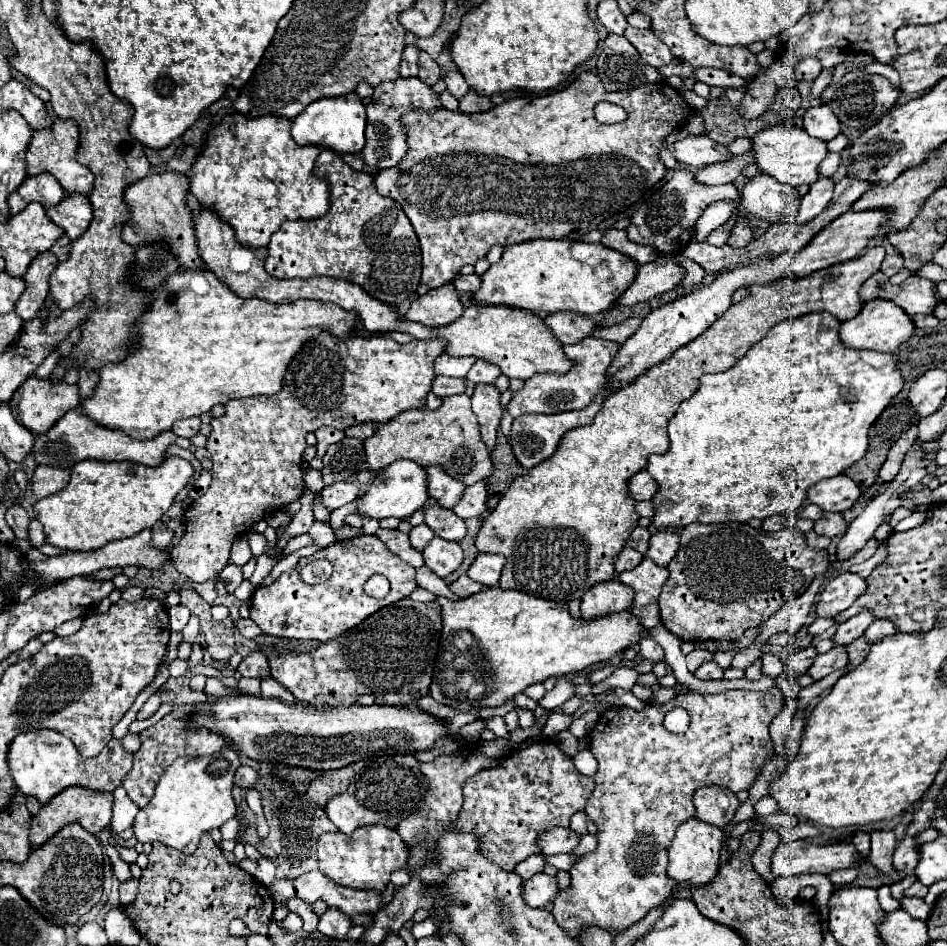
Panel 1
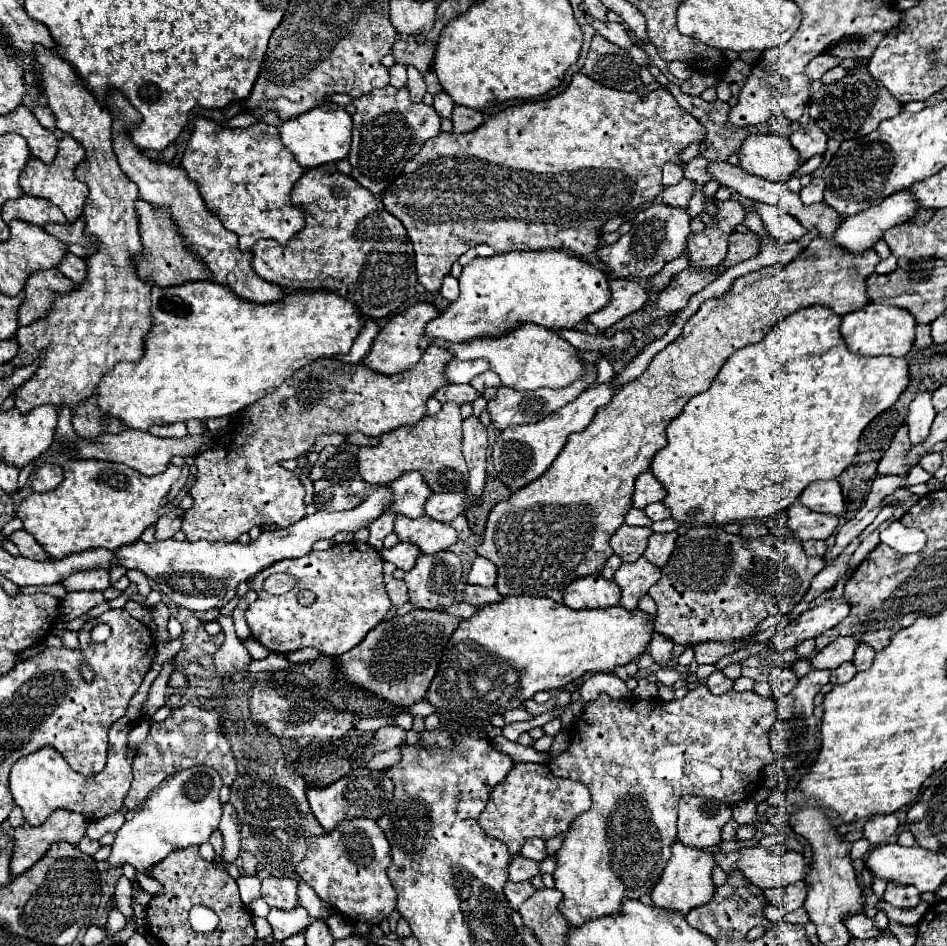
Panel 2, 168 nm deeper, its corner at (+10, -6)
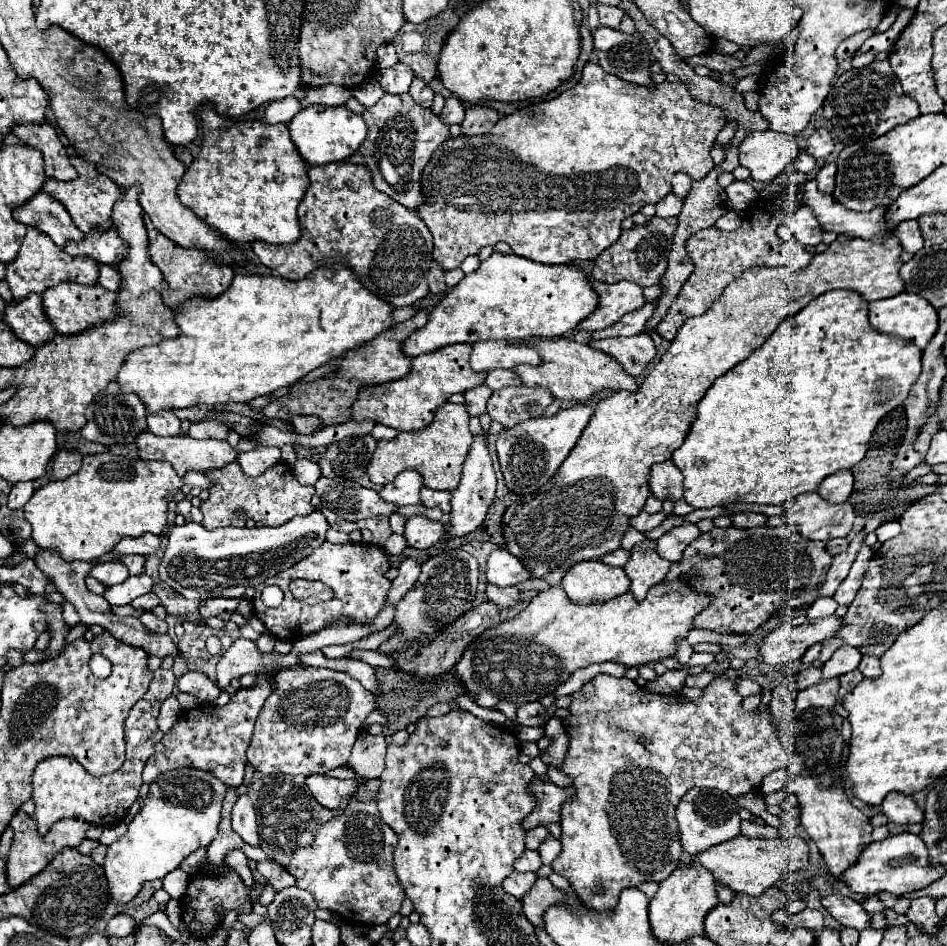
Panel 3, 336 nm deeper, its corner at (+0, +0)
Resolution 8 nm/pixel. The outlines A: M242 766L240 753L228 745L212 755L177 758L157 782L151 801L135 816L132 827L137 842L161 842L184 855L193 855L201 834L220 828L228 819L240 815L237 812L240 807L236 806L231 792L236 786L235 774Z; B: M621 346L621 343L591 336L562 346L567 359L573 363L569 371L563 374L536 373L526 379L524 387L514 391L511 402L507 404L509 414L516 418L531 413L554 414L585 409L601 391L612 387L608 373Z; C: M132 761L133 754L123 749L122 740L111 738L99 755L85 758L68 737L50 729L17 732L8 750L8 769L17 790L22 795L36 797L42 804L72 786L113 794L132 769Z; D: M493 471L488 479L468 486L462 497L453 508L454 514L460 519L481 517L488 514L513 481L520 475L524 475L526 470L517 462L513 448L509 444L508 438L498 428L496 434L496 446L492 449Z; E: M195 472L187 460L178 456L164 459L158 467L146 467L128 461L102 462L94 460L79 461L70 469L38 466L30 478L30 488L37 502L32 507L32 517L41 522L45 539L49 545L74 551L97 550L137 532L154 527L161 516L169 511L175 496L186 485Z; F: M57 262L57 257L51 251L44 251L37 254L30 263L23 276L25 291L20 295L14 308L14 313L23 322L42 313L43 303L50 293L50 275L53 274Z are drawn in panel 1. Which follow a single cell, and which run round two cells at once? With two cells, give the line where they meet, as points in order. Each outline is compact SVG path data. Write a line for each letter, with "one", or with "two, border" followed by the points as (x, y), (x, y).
A: one
B: one
C: one
D: two, border (485, 480), (488, 493), (486, 503), (488, 511)
E: two, border (70, 469), (69, 478), (65, 486), (56, 492), (37, 499)
F: one

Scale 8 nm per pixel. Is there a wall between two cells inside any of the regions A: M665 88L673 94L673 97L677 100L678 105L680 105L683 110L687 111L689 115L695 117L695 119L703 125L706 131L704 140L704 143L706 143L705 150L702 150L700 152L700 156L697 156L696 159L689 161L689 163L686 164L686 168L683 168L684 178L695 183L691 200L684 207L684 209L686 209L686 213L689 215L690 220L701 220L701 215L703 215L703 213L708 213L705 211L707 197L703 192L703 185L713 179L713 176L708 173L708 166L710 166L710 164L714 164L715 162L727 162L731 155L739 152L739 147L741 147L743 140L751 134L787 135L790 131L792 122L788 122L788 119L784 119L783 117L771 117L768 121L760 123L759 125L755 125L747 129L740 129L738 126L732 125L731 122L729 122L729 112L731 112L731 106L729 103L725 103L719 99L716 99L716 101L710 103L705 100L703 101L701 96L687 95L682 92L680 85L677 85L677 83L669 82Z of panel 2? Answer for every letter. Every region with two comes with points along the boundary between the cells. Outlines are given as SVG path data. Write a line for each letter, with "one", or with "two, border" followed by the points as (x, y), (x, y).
A: one

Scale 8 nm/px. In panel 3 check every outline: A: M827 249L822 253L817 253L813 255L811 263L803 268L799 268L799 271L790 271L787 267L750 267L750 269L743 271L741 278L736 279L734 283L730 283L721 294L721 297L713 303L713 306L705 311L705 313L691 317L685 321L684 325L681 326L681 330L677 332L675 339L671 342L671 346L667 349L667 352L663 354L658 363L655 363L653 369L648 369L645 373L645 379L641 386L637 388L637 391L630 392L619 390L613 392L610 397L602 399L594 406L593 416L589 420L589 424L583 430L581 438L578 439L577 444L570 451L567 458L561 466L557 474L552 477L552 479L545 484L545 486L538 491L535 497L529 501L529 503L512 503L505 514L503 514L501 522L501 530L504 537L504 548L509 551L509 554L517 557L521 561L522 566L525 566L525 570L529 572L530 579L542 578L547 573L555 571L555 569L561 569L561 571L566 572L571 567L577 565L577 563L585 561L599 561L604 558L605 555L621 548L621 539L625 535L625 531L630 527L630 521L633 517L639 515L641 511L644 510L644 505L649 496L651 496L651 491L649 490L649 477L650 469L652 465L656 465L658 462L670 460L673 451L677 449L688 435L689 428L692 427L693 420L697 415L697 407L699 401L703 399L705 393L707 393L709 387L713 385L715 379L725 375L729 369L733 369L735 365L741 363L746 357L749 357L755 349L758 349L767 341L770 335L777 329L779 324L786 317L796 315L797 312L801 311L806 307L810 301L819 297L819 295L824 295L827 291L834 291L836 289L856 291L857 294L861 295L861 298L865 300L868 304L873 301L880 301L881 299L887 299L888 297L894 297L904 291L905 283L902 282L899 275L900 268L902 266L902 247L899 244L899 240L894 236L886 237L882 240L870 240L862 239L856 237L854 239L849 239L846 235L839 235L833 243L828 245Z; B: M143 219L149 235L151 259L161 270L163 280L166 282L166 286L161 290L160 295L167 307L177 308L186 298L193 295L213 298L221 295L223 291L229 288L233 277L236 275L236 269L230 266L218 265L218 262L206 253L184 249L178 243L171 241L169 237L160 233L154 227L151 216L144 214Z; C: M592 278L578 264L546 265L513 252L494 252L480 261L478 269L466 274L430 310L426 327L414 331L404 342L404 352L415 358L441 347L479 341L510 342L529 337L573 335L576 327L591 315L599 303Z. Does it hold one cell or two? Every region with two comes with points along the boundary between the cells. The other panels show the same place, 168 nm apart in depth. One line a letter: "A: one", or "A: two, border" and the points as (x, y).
A: one
B: one
C: one

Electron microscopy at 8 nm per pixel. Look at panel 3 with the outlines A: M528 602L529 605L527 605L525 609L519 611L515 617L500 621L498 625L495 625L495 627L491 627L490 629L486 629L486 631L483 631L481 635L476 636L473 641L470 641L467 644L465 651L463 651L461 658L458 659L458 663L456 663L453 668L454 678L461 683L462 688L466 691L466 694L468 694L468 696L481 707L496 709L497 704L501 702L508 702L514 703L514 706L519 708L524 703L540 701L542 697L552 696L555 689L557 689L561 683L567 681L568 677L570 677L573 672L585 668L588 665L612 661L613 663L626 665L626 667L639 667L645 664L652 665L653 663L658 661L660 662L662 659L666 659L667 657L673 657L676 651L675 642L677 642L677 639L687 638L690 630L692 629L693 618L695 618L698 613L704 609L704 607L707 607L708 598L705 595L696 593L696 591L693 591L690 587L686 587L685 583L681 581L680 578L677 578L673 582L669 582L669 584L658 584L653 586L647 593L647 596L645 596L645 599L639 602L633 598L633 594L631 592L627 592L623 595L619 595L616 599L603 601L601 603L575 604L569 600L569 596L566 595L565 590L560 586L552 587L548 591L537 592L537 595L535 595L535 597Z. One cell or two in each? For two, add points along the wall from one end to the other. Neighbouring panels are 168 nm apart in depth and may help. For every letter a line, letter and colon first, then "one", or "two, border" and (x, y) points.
A: one

